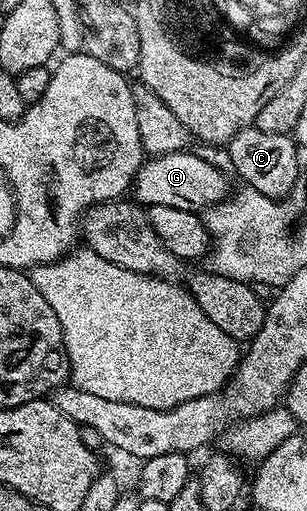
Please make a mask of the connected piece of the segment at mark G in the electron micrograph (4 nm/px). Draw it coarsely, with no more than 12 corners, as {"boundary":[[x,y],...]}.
{"boundary":[[195,151],[148,156],[143,207],[202,214],[228,196],[224,170]]}

